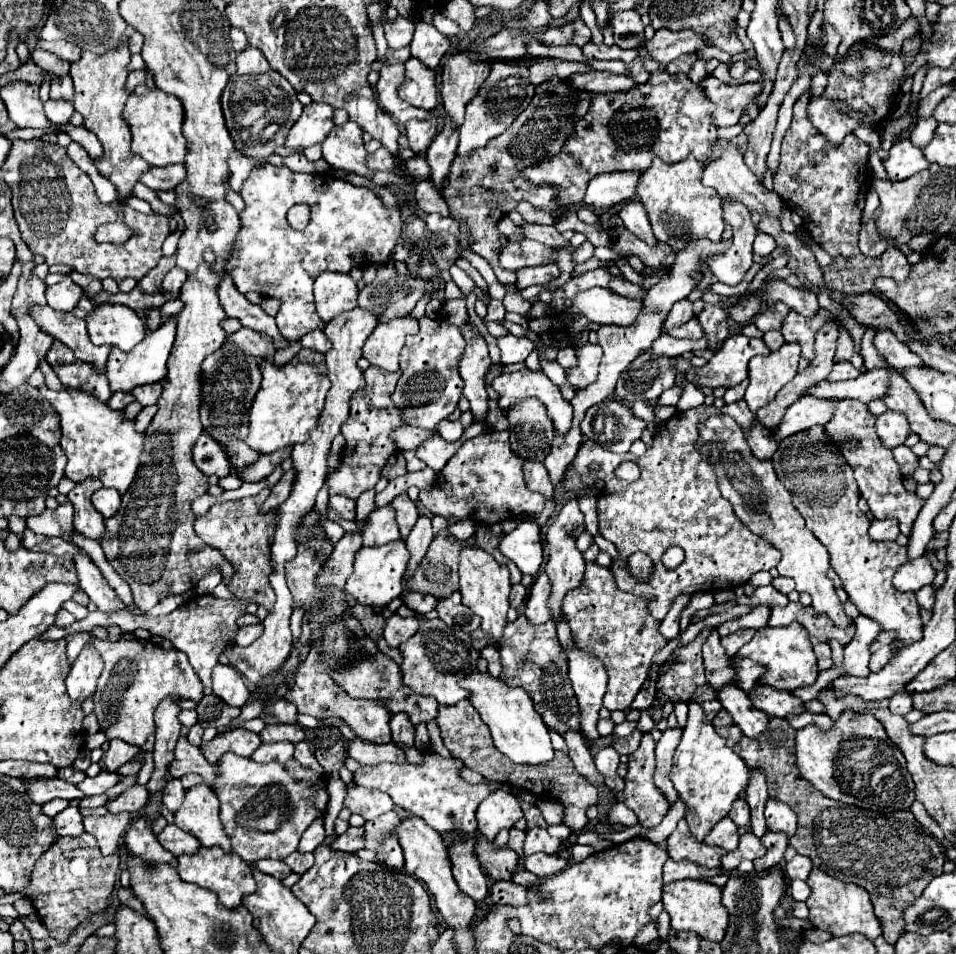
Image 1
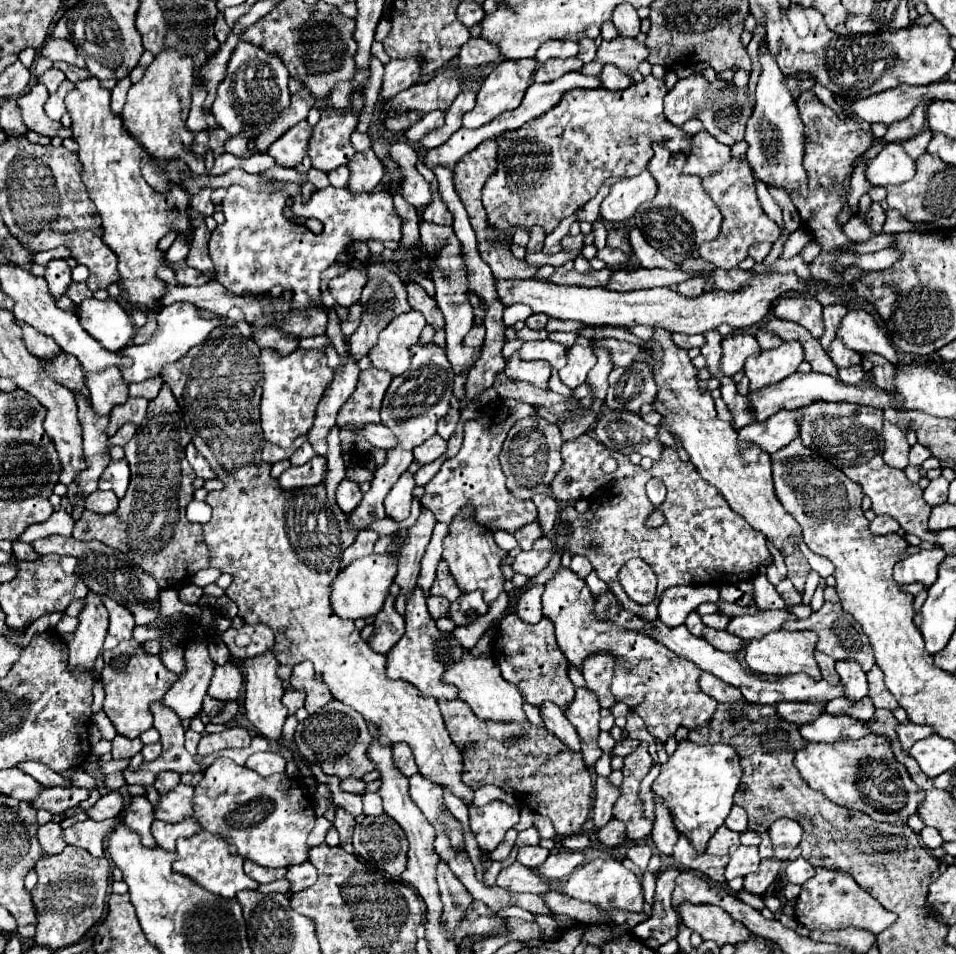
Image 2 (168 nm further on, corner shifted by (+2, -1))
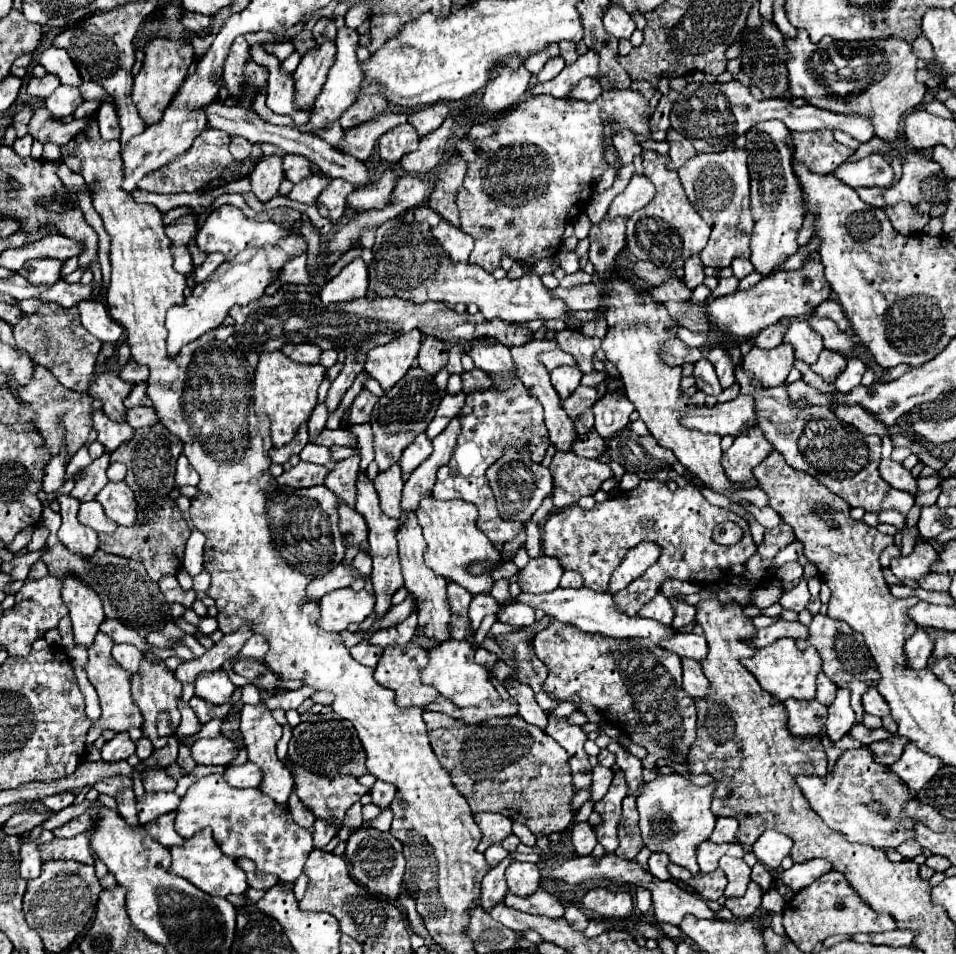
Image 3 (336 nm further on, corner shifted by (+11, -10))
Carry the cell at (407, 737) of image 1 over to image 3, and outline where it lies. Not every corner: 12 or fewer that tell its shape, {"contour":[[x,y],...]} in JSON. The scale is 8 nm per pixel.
{"contour":[[376,781],[372,803],[384,809],[394,799],[396,785]]}

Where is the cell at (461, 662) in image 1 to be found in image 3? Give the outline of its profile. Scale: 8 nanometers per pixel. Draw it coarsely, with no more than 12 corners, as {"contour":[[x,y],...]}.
{"contour":[[386,647],[374,679],[400,707],[428,707],[440,697],[422,685],[428,647]]}

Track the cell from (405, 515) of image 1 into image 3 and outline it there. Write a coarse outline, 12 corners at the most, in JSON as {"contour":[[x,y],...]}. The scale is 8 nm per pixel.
{"contour":[[402,469],[378,473],[374,487],[388,517],[400,517]]}

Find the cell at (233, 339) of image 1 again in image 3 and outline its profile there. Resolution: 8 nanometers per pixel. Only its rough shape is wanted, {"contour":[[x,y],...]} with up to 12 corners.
{"contour":[[286,343],[280,351],[296,363],[318,363],[320,347]]}

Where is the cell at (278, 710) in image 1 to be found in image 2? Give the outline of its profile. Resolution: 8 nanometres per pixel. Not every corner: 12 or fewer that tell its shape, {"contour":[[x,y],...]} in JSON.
{"contour":[[285,690],[283,704],[295,714],[305,702],[303,690]]}

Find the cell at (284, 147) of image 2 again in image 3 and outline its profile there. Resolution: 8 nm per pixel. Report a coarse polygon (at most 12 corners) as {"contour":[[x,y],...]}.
{"contour":[[266,155],[250,173],[252,193],[268,201],[282,183],[282,157]]}

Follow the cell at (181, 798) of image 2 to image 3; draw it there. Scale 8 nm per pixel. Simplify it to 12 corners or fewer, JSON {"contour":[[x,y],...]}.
{"contour":[[144,793],[136,805],[140,825],[176,811],[176,793]]}

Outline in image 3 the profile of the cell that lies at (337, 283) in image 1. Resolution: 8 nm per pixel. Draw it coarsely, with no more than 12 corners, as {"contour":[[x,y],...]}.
{"contour":[[362,259],[348,263],[320,289],[322,303],[364,297],[368,269]]}

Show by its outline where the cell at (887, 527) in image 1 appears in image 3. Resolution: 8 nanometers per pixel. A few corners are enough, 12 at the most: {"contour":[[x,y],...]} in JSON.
{"contour":[[882,511],[878,523],[896,525],[902,529],[904,517],[896,511]]}

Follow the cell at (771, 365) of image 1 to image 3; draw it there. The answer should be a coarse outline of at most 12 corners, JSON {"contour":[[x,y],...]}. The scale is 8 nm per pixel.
{"contour":[[752,347],[742,369],[762,387],[782,385],[794,367],[794,347]]}

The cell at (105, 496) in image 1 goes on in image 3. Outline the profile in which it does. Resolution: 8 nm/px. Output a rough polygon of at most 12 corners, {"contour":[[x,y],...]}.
{"contour":[[98,501],[82,503],[78,521],[98,533],[118,527]]}

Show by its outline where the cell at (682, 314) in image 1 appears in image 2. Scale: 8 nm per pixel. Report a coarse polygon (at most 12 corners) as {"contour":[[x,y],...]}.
{"contour":[[693,276],[679,286],[683,296],[695,298],[705,290],[705,276]]}

